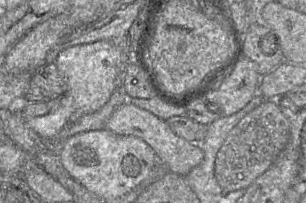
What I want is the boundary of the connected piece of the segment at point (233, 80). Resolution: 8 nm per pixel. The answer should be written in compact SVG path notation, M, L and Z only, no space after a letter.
M244 57L221 86L205 96L205 100L216 104L222 117L230 116L245 107L258 93L261 77L255 63Z

